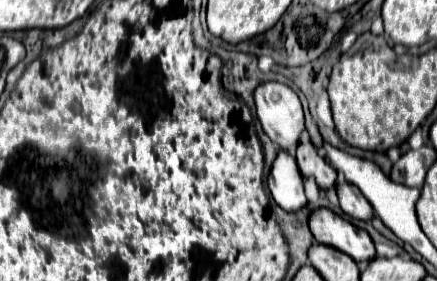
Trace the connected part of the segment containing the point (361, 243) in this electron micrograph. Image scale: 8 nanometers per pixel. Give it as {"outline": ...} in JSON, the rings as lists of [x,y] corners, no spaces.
{"outline":[[[327,208],[315,210],[309,218],[309,226],[319,244],[343,250],[357,264],[367,264],[377,258],[371,236]]]}

